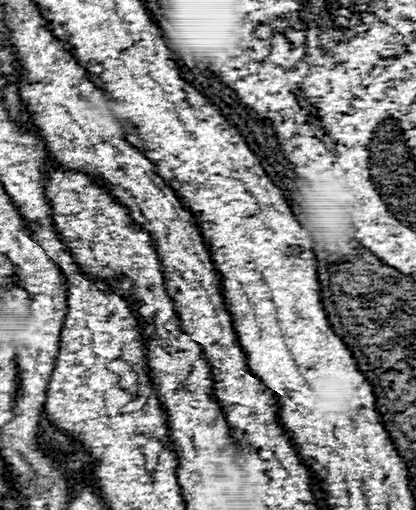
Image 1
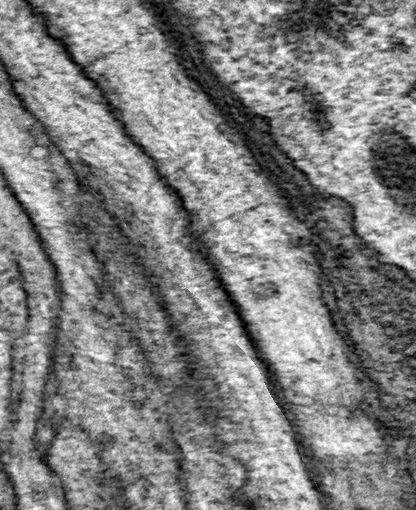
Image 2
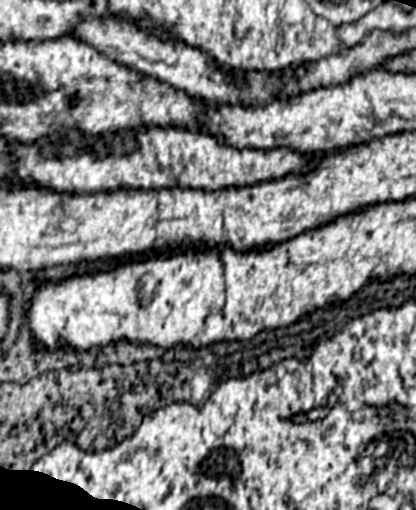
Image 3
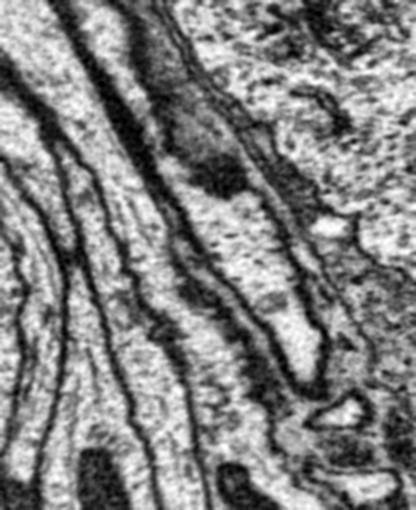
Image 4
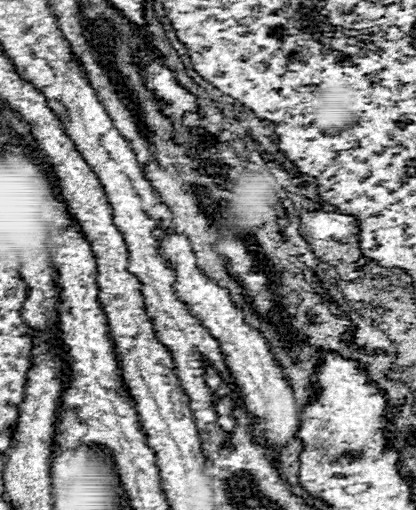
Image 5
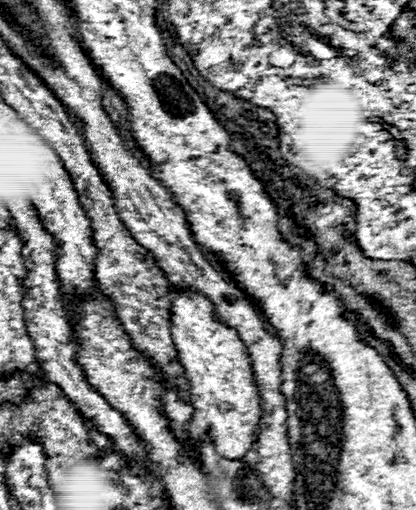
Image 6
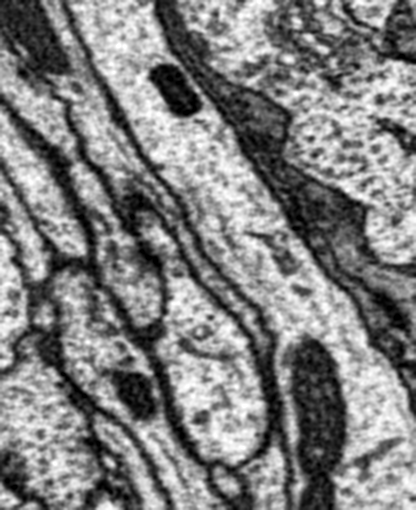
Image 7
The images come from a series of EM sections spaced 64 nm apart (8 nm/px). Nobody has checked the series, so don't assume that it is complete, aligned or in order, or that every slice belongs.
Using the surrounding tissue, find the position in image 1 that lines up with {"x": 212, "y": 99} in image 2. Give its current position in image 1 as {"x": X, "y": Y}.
{"x": 207, "y": 100}

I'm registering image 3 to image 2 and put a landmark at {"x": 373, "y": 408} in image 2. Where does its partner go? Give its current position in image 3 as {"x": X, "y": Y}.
{"x": 4, "y": 371}

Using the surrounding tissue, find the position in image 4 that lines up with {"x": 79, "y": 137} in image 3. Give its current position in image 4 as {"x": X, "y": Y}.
{"x": 132, "y": 407}

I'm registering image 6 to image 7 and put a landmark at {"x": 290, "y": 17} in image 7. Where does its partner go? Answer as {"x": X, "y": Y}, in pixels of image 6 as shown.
{"x": 278, "y": 18}

